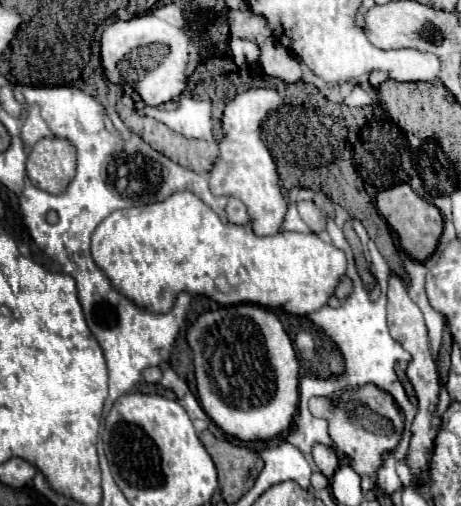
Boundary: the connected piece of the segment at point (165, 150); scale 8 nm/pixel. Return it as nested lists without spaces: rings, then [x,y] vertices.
[[[124,93],[124,95],[118,99],[118,103],[116,103],[116,113],[120,115],[120,119],[126,123],[126,127],[128,127],[132,133],[140,135],[152,149],[160,151],[162,155],[166,155],[166,157],[172,159],[174,163],[178,163],[178,165],[182,165],[182,167],[188,167],[188,169],[194,169],[194,171],[202,171],[202,173],[208,173],[208,171],[212,169],[212,165],[214,165],[214,161],[216,161],[216,157],[218,157],[218,145],[216,145],[214,141],[210,143],[210,141],[202,141],[202,139],[188,139],[188,137],[184,137],[184,135],[174,133],[174,131],[168,129],[164,123],[154,121],[152,117],[142,117],[142,115],[138,115],[138,113],[136,113],[136,107],[134,107],[134,99],[132,99],[128,93]]]

